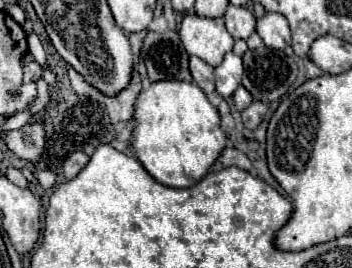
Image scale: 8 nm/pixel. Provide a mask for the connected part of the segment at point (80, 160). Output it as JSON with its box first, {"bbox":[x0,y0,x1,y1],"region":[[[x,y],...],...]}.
{"bbox":[63,151,89,181],"region":[[[75,151],[75,153],[71,153],[70,156],[68,155],[63,165],[63,174],[65,179],[69,181],[69,179],[73,179],[85,165],[87,165],[87,161],[89,161],[89,157],[83,153],[83,151]]]}

